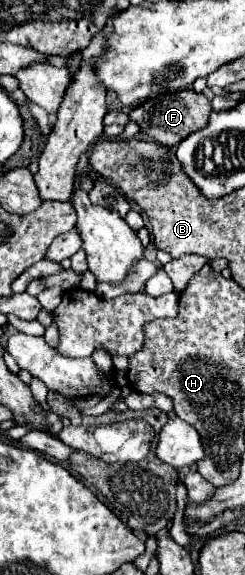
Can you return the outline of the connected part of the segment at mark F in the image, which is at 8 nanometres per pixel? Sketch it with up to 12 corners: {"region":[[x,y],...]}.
{"region":[[192,90],[130,110],[146,138],[176,146],[202,130],[210,100]]}

